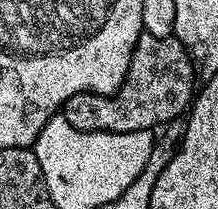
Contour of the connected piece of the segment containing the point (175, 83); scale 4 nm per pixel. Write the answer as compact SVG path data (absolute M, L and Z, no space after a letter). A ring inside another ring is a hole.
M142 34L137 44L139 50L133 51L131 62L125 67L117 86L100 95L104 100L104 119L107 120L103 132L150 131L157 125L160 127L178 119L192 103L195 88L189 85L187 78L191 60L176 39Z

